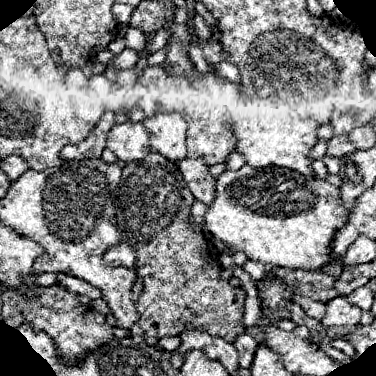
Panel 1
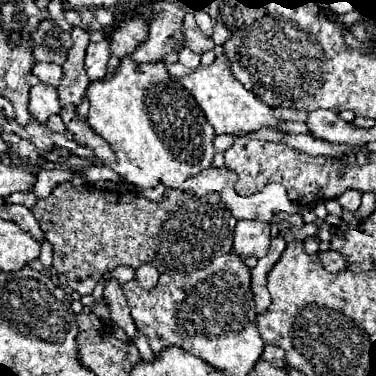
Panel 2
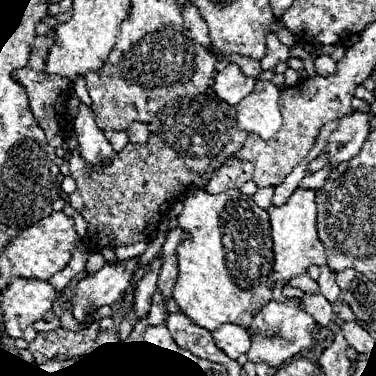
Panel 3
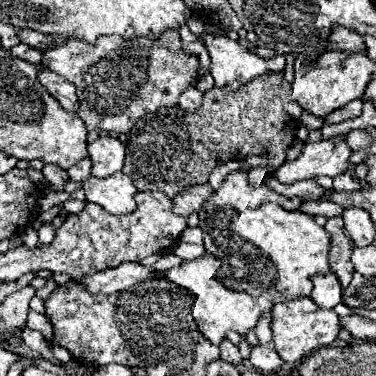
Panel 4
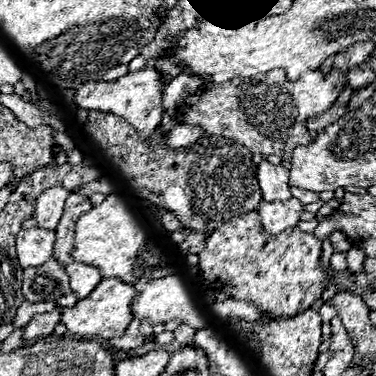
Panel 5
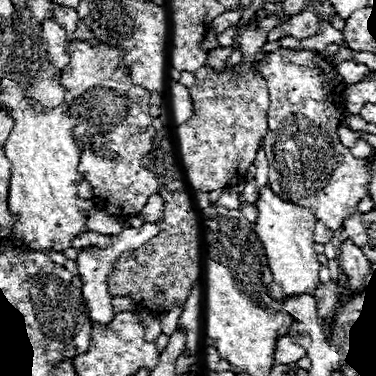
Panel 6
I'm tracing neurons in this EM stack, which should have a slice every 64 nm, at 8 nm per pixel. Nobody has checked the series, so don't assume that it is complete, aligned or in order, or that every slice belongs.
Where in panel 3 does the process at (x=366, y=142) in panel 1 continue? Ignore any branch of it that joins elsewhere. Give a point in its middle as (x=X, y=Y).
(x=327, y=281)

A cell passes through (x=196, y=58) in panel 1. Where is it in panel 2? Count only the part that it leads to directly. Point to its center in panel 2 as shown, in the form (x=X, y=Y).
(x=298, y=128)

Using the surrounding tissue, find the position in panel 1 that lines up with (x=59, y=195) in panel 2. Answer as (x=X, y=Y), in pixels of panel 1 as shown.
(x=233, y=311)

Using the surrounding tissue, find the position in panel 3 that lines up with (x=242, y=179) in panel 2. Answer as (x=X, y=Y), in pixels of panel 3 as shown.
(x=254, y=153)

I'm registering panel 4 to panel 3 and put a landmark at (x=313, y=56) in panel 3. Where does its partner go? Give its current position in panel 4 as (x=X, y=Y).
(x=41, y=214)

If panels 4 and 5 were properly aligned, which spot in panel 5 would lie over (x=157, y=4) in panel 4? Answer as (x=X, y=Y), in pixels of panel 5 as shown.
(x=228, y=45)

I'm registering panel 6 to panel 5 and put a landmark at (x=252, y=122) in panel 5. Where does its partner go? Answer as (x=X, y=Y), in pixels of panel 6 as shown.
(x=114, y=130)

